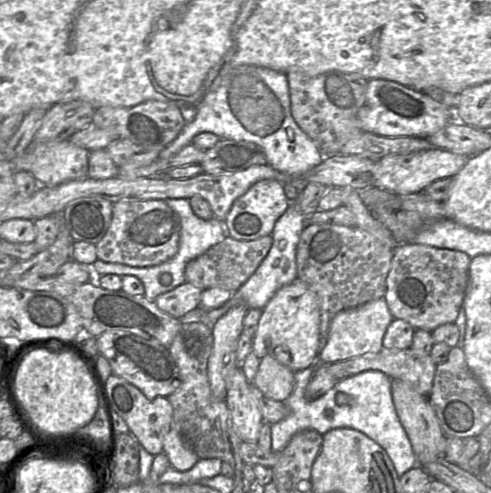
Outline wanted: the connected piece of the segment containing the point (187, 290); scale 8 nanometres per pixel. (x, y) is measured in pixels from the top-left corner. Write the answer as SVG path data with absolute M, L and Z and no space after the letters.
M185 281L175 289L157 296L154 302L161 311L180 319L186 313L200 307L203 291Z

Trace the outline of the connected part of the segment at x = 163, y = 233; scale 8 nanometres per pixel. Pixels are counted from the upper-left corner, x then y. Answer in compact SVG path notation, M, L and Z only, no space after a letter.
M121 200L113 203L111 223L104 237L95 244L96 254L104 262L133 267L155 266L178 252L180 236L180 218L165 200Z

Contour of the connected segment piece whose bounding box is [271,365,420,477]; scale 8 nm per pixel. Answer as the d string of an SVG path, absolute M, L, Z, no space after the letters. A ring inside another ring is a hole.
M317 366L295 372L295 386L290 396L283 401L289 409L288 415L281 421L271 425L272 451L279 453L285 449L293 435L312 429L324 435L336 428L351 428L362 432L388 454L399 477L418 465L411 442L401 425L391 394L391 378L378 370L367 370L339 380L336 385L314 401L307 401L305 388L311 380ZM338 393L348 395L346 405L338 405Z

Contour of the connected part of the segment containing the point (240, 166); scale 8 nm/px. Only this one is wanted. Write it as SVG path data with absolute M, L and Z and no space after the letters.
M219 140L205 151L200 165L210 175L234 174L254 165L267 164L263 149L251 142Z

